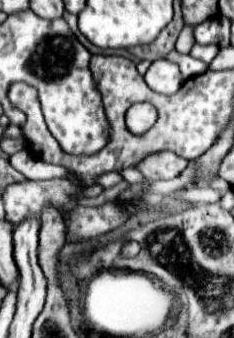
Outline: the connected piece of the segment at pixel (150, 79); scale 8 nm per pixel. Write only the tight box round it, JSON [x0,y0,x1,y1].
[145,60,183,96]

